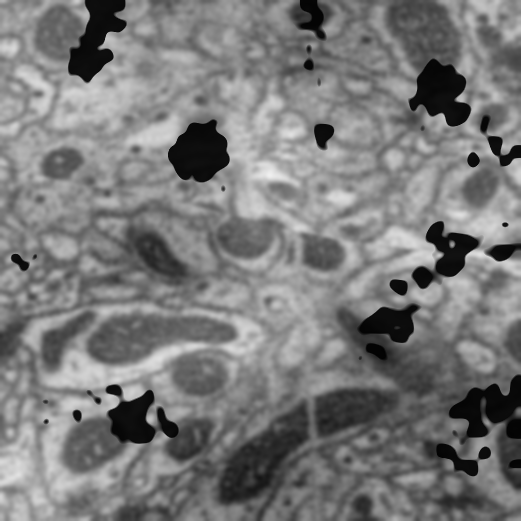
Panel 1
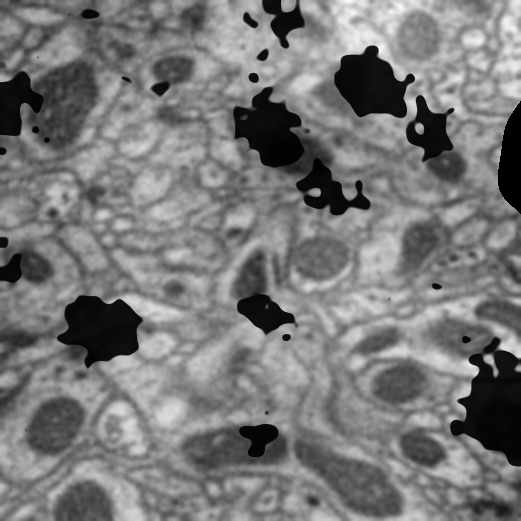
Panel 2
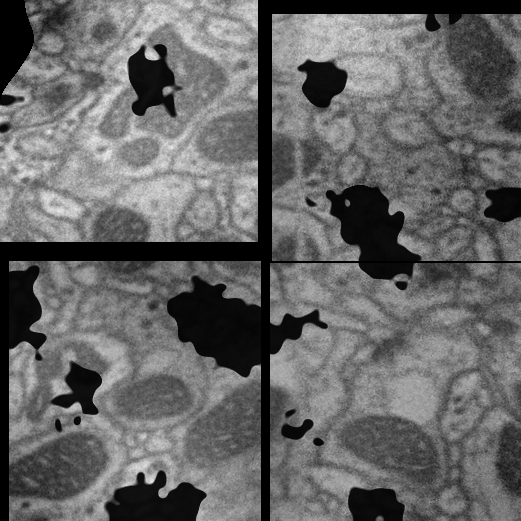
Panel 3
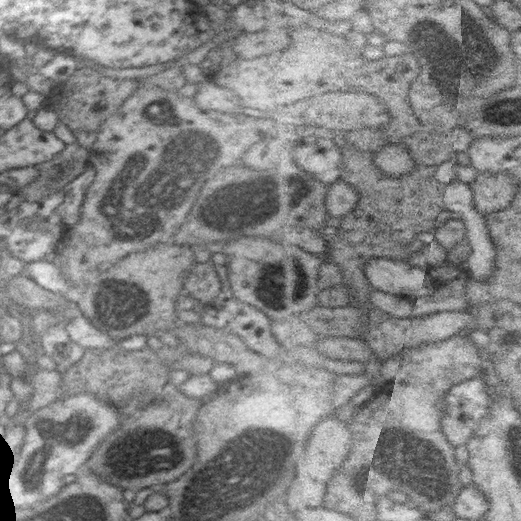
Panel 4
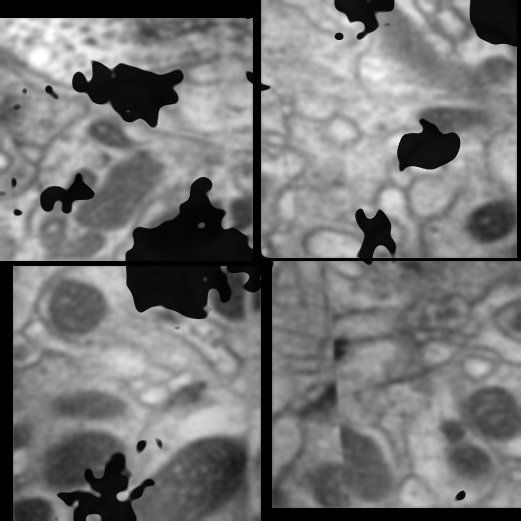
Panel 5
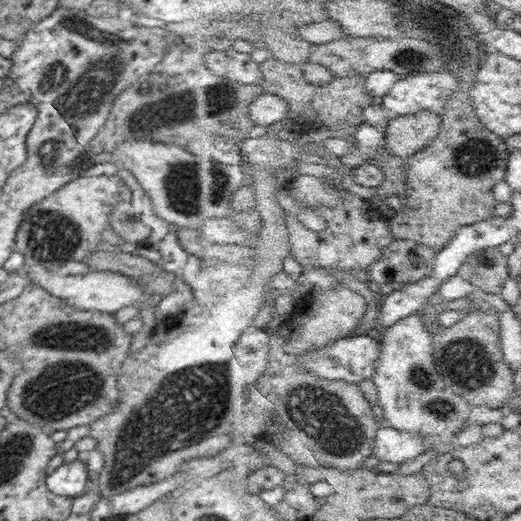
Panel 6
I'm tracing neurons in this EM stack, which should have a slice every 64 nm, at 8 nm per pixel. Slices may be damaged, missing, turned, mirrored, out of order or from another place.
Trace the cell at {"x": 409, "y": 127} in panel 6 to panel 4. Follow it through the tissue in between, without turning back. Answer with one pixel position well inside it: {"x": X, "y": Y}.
{"x": 494, "y": 191}

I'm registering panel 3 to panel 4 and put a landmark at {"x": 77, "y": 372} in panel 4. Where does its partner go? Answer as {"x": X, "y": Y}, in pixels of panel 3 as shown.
{"x": 82, "y": 313}

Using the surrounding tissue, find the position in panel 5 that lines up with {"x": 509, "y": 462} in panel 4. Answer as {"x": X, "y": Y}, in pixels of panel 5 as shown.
{"x": 446, "y": 461}

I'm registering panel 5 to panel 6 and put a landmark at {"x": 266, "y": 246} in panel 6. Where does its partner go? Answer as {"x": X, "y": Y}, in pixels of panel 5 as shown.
{"x": 306, "y": 329}

